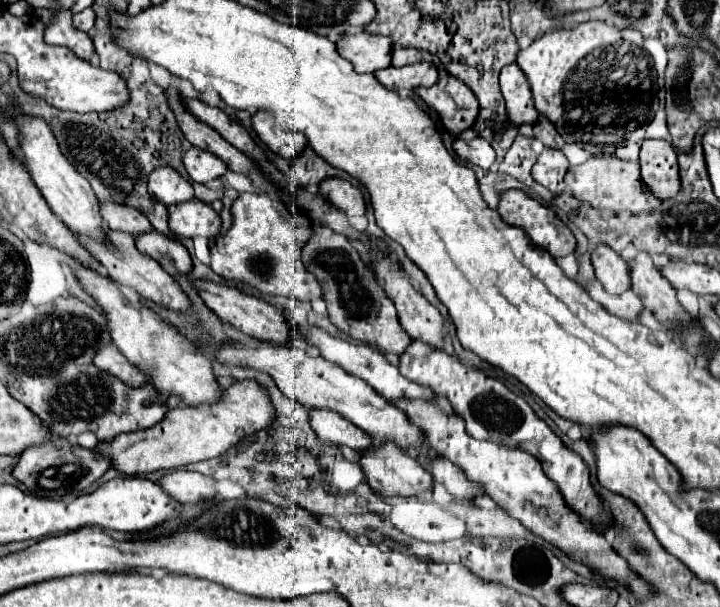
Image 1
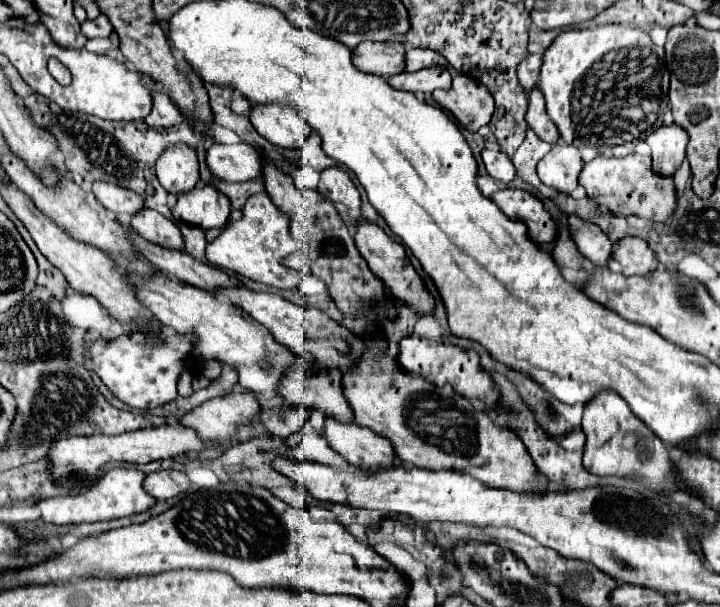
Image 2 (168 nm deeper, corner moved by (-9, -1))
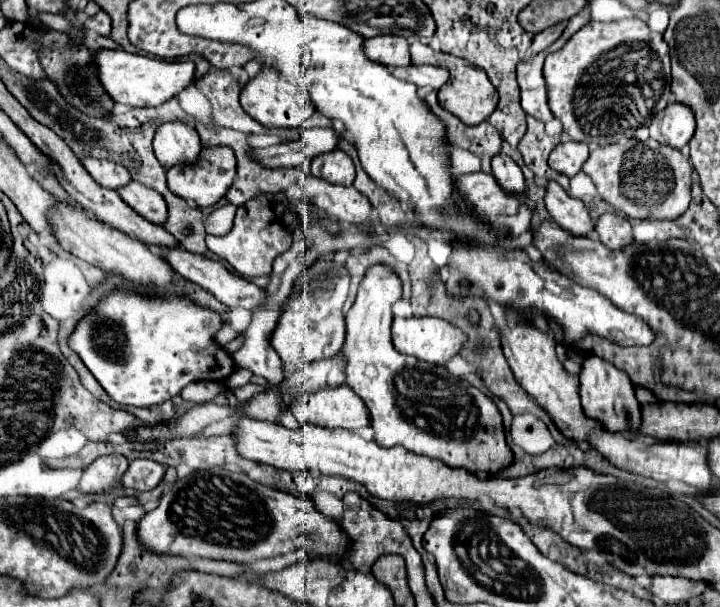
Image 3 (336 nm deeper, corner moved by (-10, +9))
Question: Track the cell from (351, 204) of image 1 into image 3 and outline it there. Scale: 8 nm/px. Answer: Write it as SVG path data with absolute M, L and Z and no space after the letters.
M332 150L316 156L312 160L310 172L316 178L322 178L330 184L340 184L340 186L352 186L356 178L352 158L342 150Z

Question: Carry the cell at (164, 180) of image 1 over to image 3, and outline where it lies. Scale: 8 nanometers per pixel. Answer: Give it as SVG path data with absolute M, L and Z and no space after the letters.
M166 122L156 130L154 154L164 168L188 166L202 150L198 132L180 122Z

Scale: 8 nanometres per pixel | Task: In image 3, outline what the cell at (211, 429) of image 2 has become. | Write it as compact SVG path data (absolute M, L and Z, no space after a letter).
M246 384L246 386L240 386L240 388L236 390L236 394L238 394L238 402L252 398L254 394L258 394L258 392L262 392L262 390L264 390L264 388L258 386L258 384Z

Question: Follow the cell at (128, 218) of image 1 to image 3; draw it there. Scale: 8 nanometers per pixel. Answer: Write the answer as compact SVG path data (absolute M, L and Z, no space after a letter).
M82 158L82 164L88 170L88 174L104 188L118 190L132 182L130 172L120 164L112 164L108 160L96 160L96 158Z

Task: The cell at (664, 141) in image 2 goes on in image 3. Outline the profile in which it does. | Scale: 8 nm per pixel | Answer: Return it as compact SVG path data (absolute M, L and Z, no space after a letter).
M678 102L668 104L662 112L658 112L658 116L652 118L650 124L650 138L678 150L688 144L692 134L694 134L694 114L688 106Z

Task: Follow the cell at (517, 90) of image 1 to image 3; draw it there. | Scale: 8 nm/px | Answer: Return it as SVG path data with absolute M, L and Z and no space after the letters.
M558 24L558 26L546 28L546 30L542 30L540 34L536 34L534 40L532 40L530 52L532 52L532 54L540 54L542 50L546 50L550 44L554 44L554 42L558 40L558 36L562 34L562 30L564 30L564 24Z

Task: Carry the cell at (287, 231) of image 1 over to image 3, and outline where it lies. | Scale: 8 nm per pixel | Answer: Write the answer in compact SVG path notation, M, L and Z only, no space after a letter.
M258 194L252 200L238 206L234 226L226 236L206 234L208 250L212 250L214 254L224 258L238 274L242 274L246 278L270 276L274 258L282 252L286 252L292 246L292 242L294 242L294 234L288 232L284 228L284 224L276 218L266 194Z

